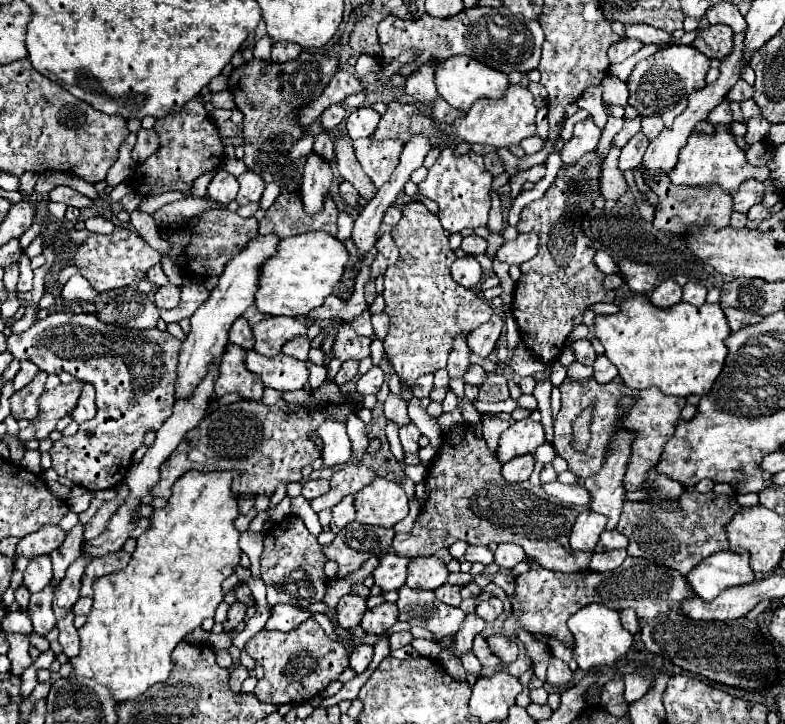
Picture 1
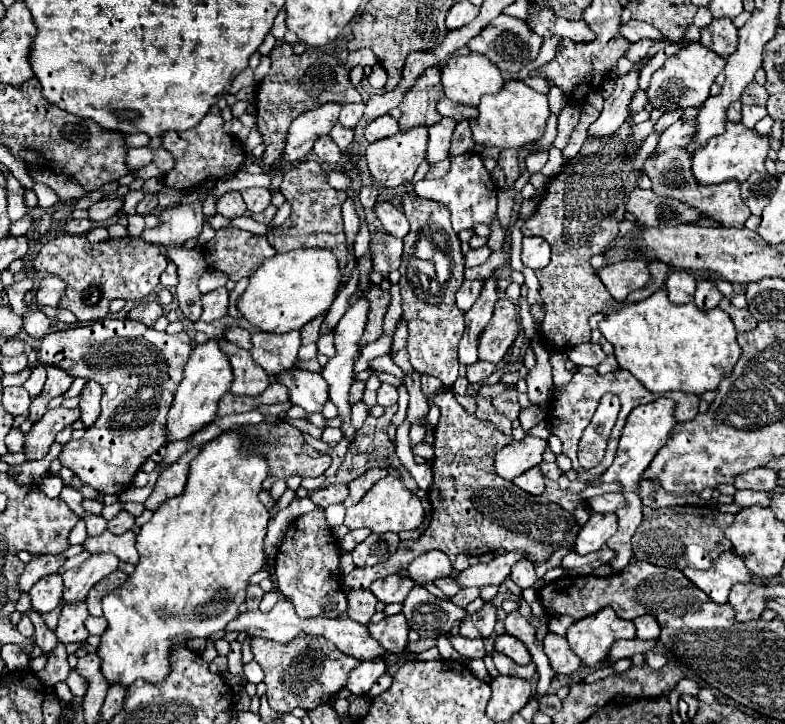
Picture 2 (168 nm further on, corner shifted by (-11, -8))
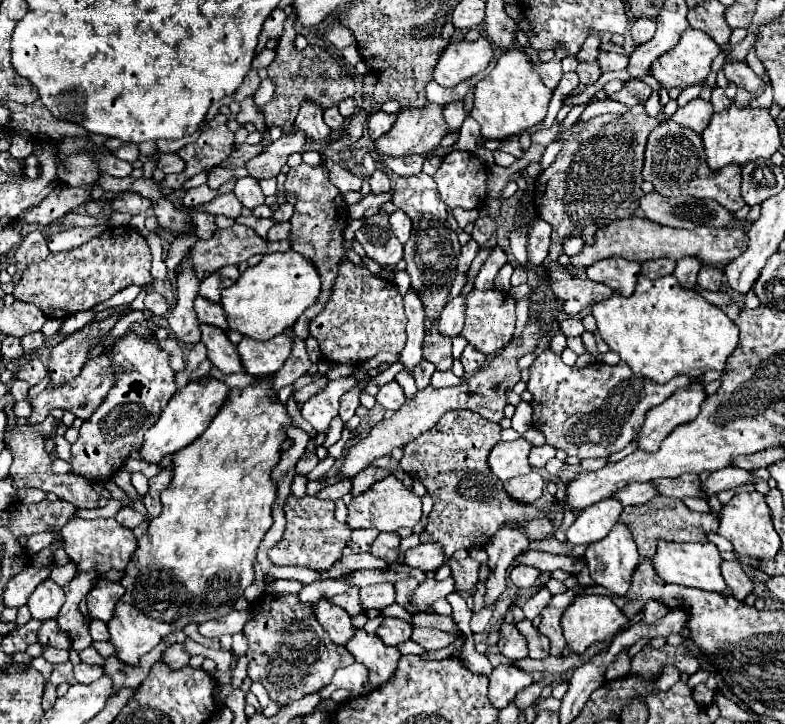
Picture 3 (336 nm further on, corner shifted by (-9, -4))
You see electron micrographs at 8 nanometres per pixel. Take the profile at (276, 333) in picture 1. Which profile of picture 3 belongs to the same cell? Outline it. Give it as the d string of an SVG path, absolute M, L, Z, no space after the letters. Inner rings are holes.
M278 334L270 340L254 340L250 336L244 336L236 348L244 370L252 376L262 378L282 368L284 360L290 356L292 338L288 334Z

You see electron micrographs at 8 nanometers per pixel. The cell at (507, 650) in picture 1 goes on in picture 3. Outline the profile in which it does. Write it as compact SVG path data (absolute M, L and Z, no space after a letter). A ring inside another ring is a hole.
M502 622L500 626L500 638L498 638L498 650L504 654L508 660L520 660L528 656L528 646L526 638L518 632L518 628L512 622Z

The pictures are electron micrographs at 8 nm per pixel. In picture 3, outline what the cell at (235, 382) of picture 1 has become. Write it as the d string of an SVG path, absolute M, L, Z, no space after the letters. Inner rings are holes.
M200 324L202 330L202 342L208 348L208 360L220 368L224 374L236 374L244 372L240 356L236 352L236 344L232 344L224 330L218 330L216 326Z

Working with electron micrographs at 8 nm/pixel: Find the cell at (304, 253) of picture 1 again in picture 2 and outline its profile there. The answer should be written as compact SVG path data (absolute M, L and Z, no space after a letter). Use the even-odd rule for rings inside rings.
M300 248L284 254L276 254L264 260L260 268L250 276L248 288L238 298L236 308L254 328L272 334L286 334L300 330L306 322L318 314L328 312L336 298L340 284L340 268L336 256L322 248Z

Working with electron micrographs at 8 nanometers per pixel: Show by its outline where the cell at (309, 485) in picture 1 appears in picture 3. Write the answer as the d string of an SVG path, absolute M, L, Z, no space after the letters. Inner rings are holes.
M340 480L340 482L336 482L336 484L332 484L332 486L326 486L324 490L320 490L316 496L318 498L322 498L322 500L338 500L338 498L342 498L344 494L348 494L350 492L350 480Z

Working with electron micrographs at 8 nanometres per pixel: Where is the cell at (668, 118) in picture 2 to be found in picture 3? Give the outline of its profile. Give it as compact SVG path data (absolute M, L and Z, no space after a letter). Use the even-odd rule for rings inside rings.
M696 84L696 86L690 86L690 88L682 90L682 92L680 92L680 96L676 98L678 106L684 106L684 104L688 104L690 100L698 98L698 96L700 96L700 90L702 90L702 86L700 86L700 84Z

